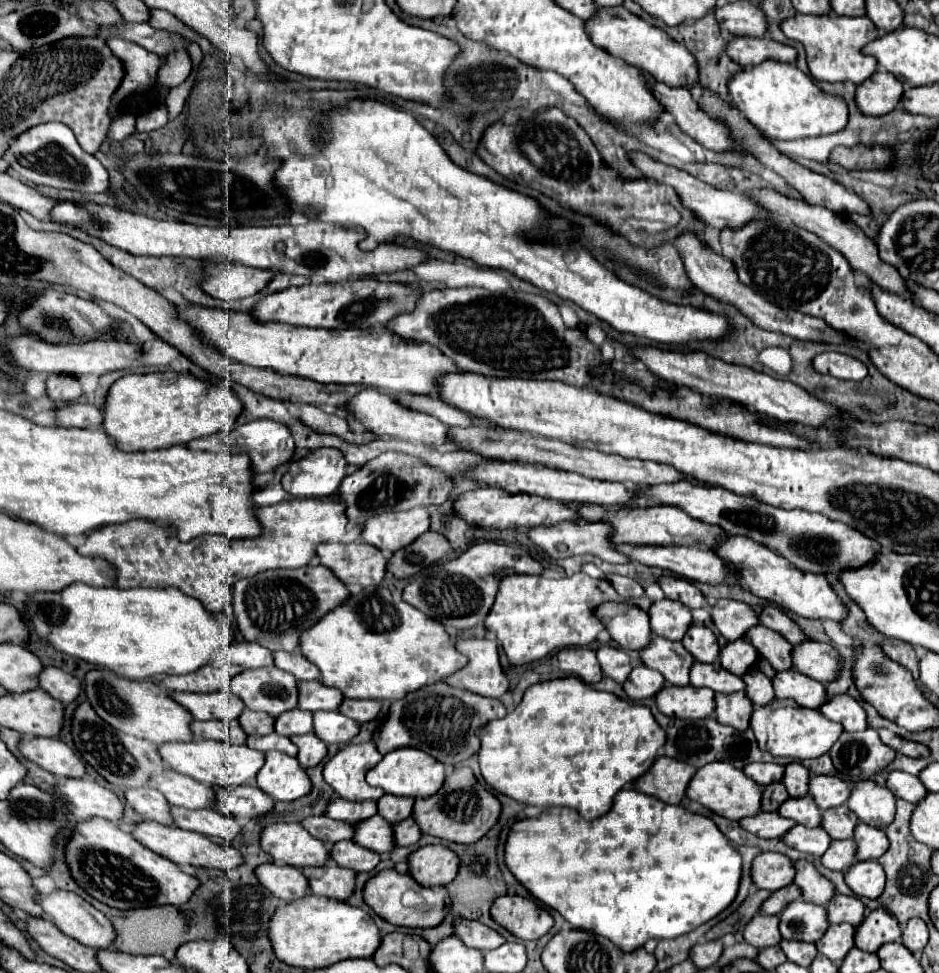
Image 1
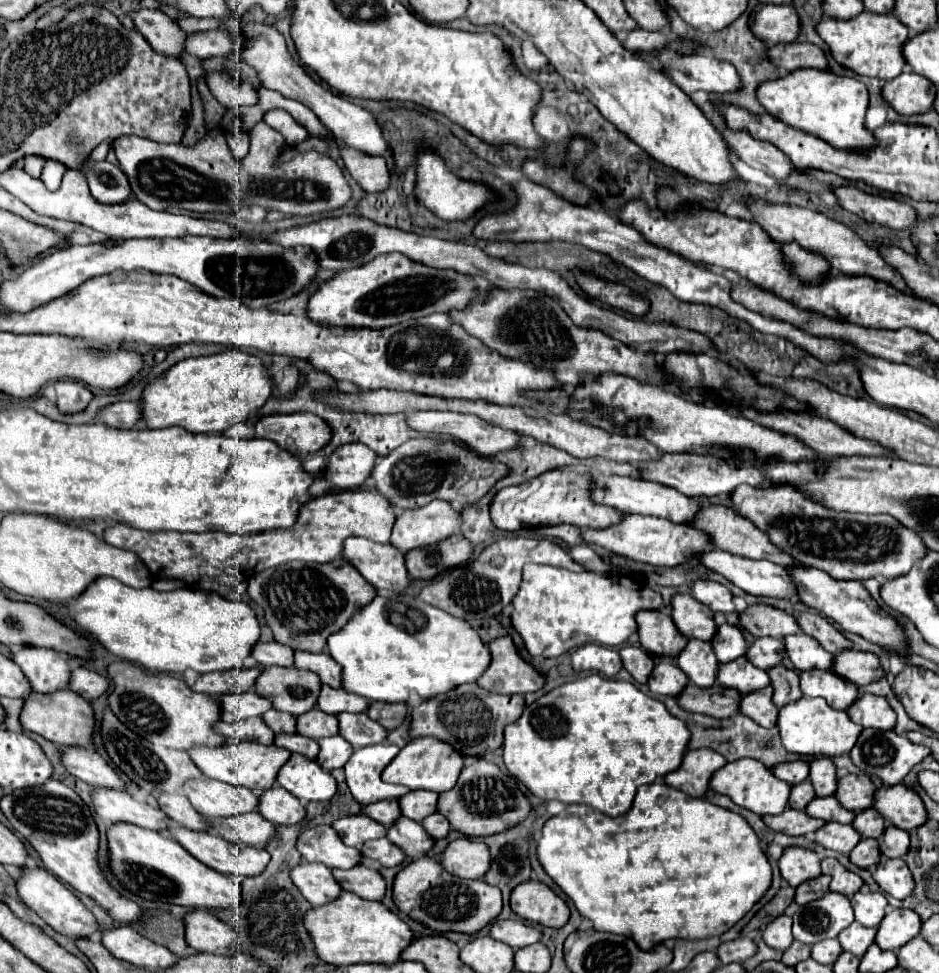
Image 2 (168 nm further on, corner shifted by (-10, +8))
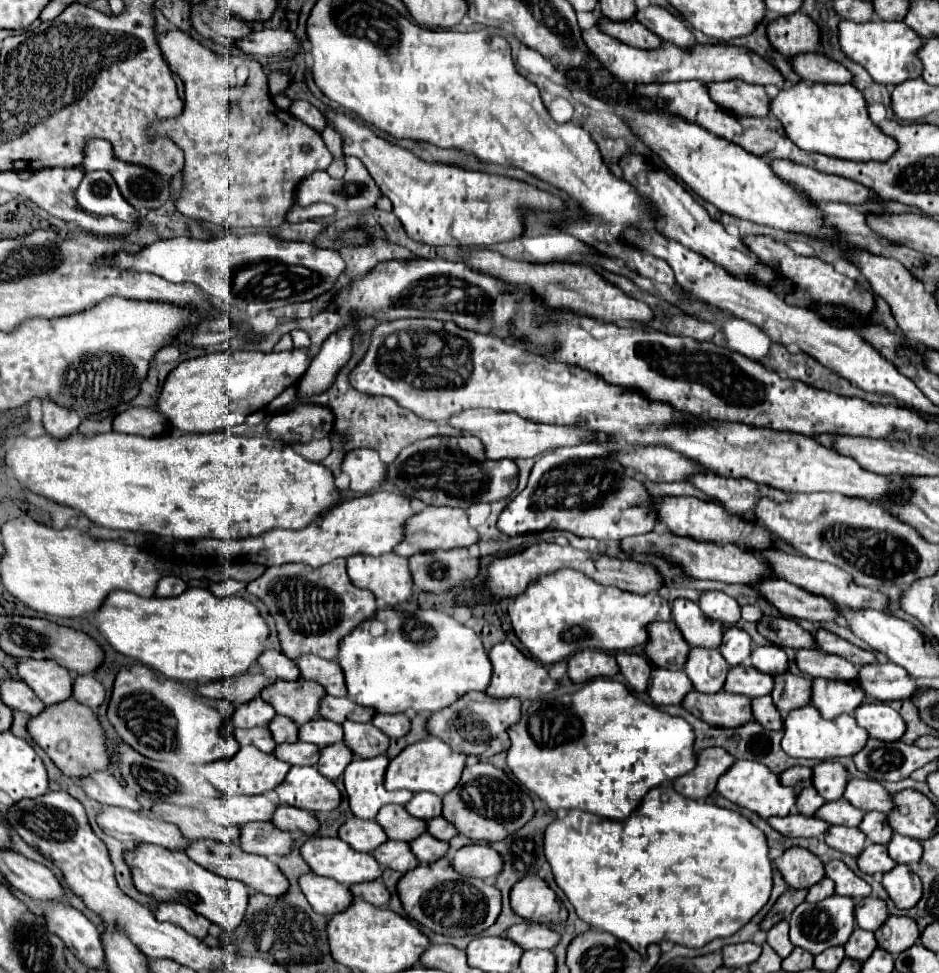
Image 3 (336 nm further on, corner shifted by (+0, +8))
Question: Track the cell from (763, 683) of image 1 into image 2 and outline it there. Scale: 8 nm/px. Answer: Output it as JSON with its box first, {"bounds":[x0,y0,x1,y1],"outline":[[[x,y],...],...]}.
{"bounds":[768,666,802,708],"outline":[[[774,666],[772,670],[768,670],[770,678],[772,678],[772,688],[774,688],[774,704],[778,708],[796,702],[802,698],[802,690],[800,690],[800,674],[796,674],[794,670],[786,668],[786,666]]]}

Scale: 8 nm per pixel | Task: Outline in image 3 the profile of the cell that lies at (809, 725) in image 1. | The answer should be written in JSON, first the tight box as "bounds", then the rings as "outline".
{"bounds":[782,704,868,760],"outline":[[[812,704],[792,710],[784,718],[782,730],[784,730],[782,750],[794,758],[830,760],[830,758],[840,758],[840,756],[854,756],[868,740],[868,732],[864,728],[860,728],[850,714],[840,714],[840,718],[826,720],[820,716],[820,712]]]}

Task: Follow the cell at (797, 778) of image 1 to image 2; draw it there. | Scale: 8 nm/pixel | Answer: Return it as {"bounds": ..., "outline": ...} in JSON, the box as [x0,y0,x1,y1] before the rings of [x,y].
{"bounds":[810,758,838,798],"outline":[[[816,758],[810,762],[810,782],[820,798],[834,796],[838,790],[836,766],[830,758]]]}

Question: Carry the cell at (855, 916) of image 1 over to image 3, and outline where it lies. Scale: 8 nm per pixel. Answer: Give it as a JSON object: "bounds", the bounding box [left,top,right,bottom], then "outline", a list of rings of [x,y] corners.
{"bounds":[856,898,888,930],"outline":[[[864,898],[862,904],[856,908],[856,926],[860,926],[862,930],[878,930],[884,920],[888,918],[888,908],[886,902],[880,898]]]}

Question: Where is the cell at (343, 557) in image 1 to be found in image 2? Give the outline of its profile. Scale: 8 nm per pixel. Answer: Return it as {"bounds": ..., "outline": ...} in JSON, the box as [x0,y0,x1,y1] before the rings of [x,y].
{"bounds":[342,538,410,598],"outline":[[[348,538],[342,556],[358,568],[378,595],[392,598],[403,593],[410,584],[404,554],[392,544],[382,546],[366,538]]]}

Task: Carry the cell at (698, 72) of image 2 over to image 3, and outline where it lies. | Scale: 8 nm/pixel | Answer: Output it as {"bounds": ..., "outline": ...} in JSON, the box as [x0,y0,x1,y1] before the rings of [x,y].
{"bounds":[708,80,770,116],"outline":[[[740,80],[728,82],[708,82],[710,98],[720,104],[724,110],[740,116],[768,116],[770,98],[764,92],[764,86],[752,86]]]}

